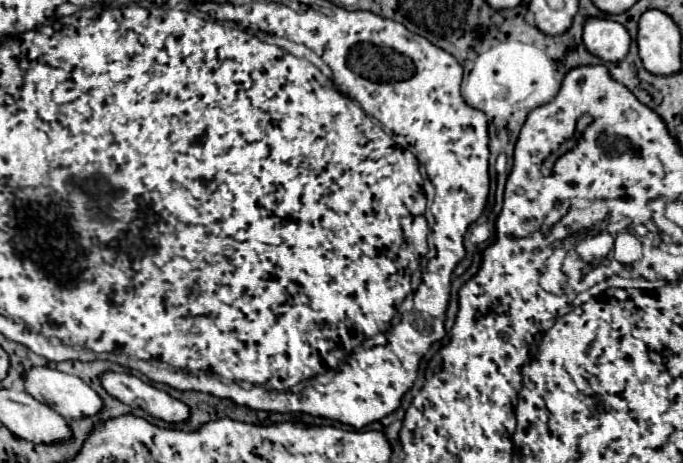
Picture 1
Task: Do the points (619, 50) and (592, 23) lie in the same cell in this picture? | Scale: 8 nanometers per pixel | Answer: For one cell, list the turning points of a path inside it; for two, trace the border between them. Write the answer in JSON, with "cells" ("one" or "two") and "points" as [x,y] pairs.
{"cells":"one","points":[[604,39],[595,31]]}

